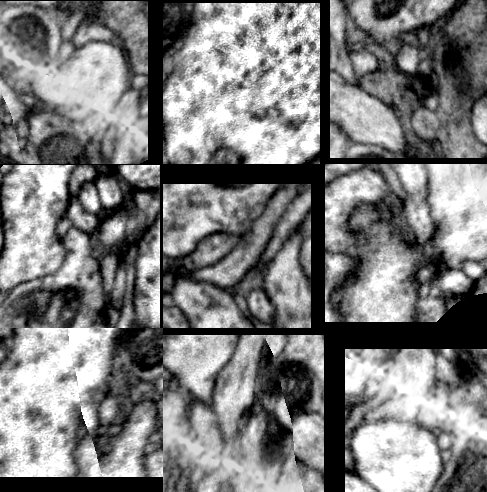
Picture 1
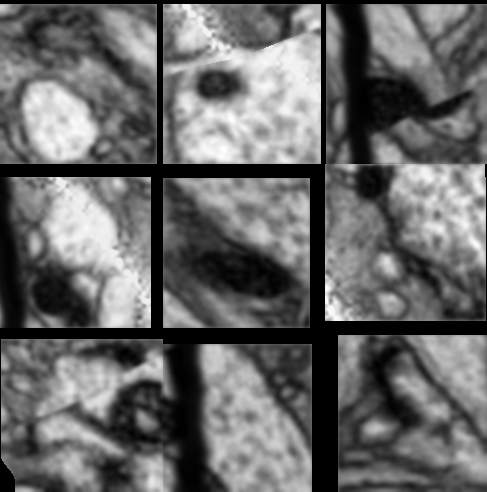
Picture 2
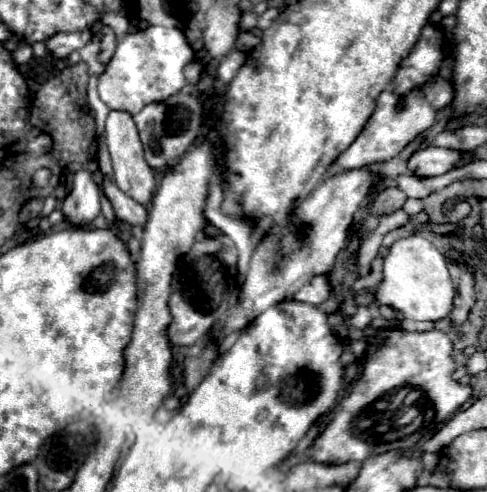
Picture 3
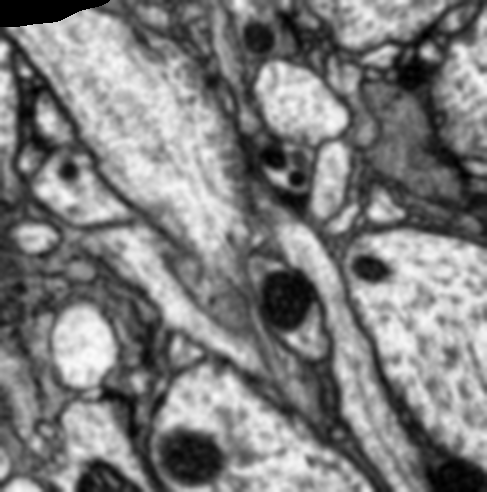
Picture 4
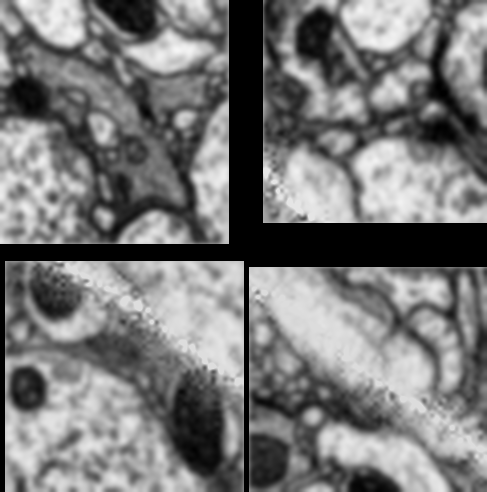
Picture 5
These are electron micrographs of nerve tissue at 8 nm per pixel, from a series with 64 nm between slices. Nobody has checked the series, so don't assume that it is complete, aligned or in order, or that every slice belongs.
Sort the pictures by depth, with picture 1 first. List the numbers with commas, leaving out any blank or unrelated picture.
1, 5, 2, 3, 4

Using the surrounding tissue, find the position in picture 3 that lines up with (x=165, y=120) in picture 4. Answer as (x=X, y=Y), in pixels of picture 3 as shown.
(x=314, y=64)

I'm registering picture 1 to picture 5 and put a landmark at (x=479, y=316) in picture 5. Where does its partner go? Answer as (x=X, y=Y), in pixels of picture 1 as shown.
(x=273, y=220)

